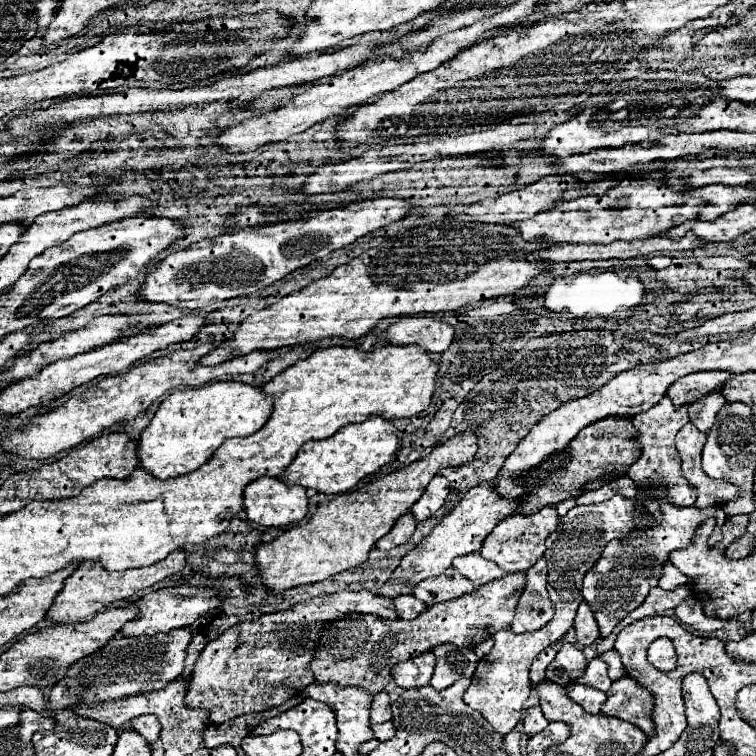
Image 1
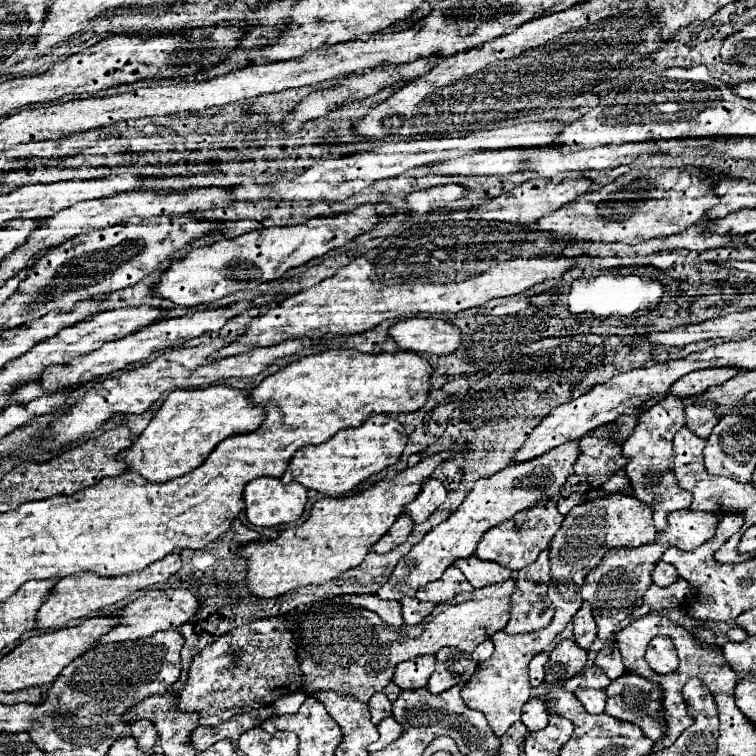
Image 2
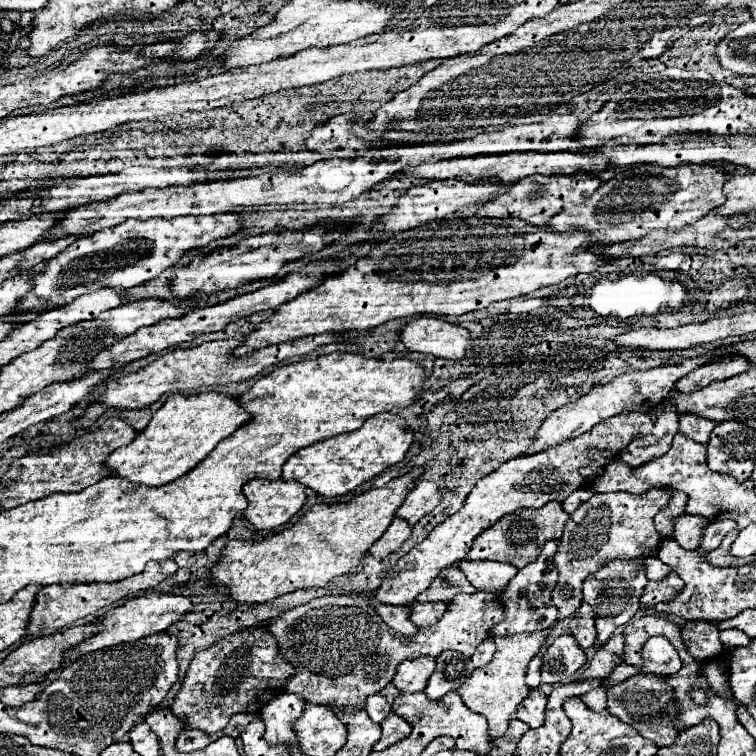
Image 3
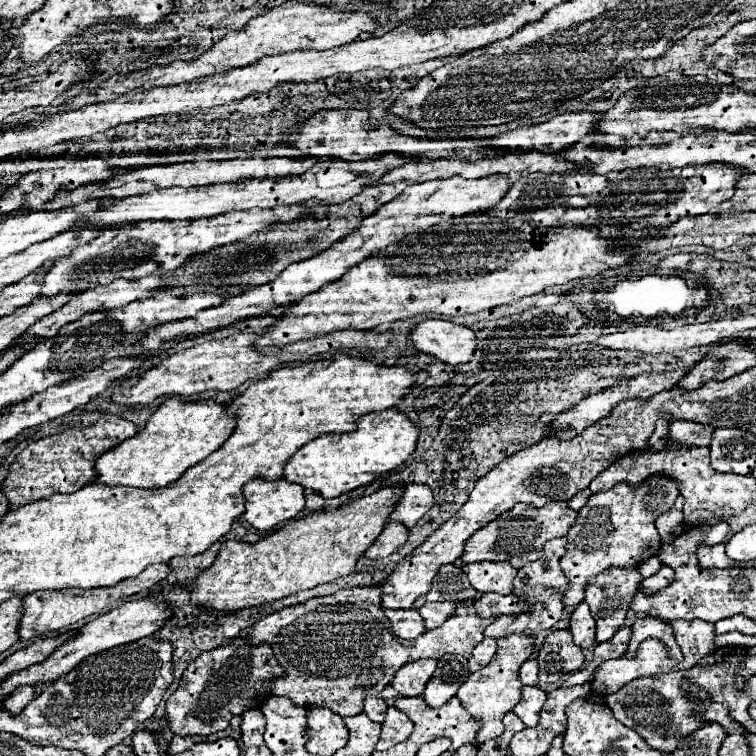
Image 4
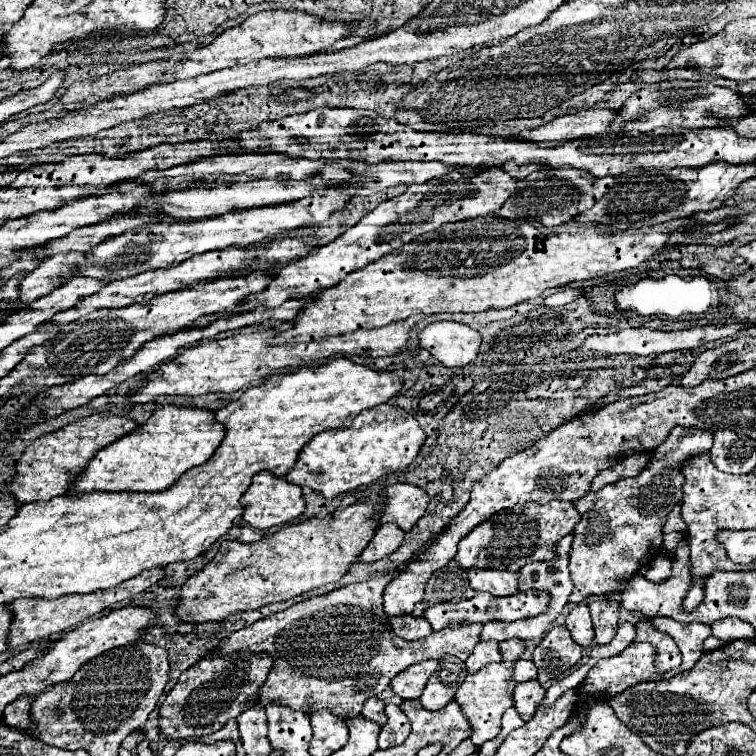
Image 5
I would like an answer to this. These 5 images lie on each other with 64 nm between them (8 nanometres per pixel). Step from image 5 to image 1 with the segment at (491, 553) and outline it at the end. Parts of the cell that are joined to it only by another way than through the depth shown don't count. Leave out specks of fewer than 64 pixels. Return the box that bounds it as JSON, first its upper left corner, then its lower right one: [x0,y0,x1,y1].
[480,506,560,572]

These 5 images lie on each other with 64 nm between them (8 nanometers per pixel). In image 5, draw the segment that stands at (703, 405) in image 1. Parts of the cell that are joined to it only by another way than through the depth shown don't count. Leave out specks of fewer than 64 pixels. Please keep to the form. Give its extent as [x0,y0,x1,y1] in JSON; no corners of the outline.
[568,428,712,602]

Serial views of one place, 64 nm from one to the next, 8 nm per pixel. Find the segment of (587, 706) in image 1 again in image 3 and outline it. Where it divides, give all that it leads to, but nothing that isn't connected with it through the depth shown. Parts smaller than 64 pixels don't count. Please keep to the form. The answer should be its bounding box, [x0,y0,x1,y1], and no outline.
[580,686,606,712]

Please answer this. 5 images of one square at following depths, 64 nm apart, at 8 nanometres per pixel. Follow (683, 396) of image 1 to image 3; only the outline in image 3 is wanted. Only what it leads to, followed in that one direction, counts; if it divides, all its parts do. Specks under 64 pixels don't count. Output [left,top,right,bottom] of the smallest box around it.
[674,356,750,394]

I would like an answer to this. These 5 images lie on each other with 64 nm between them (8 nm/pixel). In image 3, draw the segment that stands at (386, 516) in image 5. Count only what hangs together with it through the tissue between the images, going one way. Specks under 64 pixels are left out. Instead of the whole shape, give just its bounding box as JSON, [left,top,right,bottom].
[396,480,442,526]

